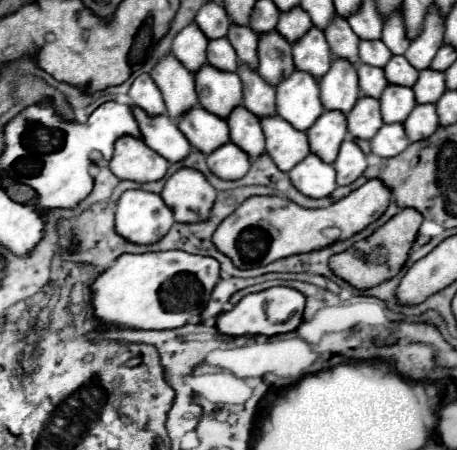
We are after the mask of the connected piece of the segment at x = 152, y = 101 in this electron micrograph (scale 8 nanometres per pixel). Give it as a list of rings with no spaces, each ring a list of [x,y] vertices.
[[[142,73],[132,81],[132,87],[130,87],[128,95],[132,97],[134,105],[142,107],[150,115],[162,115],[166,111],[162,93],[148,73]]]

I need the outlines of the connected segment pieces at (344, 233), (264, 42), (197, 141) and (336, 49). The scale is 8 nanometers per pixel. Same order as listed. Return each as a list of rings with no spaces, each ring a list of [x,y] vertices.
[[[368,179],[350,195],[322,209],[304,209],[278,195],[254,195],[218,225],[214,245],[226,253],[236,267],[258,267],[294,253],[308,253],[310,249],[322,249],[322,245],[344,241],[376,221],[388,209],[388,203],[390,189],[380,179]]]
[[[276,29],[260,33],[256,69],[262,73],[262,77],[266,77],[266,81],[270,81],[270,85],[278,85],[278,81],[282,81],[282,77],[294,69],[290,43]]]
[[[192,107],[178,117],[176,125],[186,135],[186,139],[206,155],[210,149],[218,149],[222,141],[230,141],[226,119],[206,111],[204,107]]]
[[[334,15],[328,27],[324,29],[326,41],[336,57],[350,57],[350,61],[358,61],[358,35],[352,31],[348,21],[340,15]]]

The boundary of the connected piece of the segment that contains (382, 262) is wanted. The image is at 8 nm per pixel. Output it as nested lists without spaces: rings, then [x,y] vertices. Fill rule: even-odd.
[[[410,207],[402,209],[398,215],[394,215],[390,221],[386,221],[382,227],[378,227],[370,237],[356,241],[344,253],[332,255],[330,269],[338,277],[342,277],[350,285],[354,285],[356,289],[370,289],[374,285],[380,285],[382,281],[392,279],[400,271],[404,261],[408,259],[408,251],[418,235],[420,223],[422,223],[422,215],[416,209],[410,209]]]

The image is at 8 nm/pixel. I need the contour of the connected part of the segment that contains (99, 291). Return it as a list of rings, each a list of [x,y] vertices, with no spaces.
[[[158,251],[142,255],[122,255],[94,283],[94,315],[102,325],[122,325],[136,329],[174,329],[194,321],[204,311],[210,293],[220,277],[220,263],[214,257],[186,251]]]

